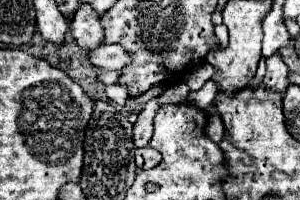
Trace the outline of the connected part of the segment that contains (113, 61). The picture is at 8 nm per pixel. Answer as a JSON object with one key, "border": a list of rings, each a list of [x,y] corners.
{"border":[[[101,45],[89,53],[89,61],[95,67],[119,71],[131,61],[131,55],[121,45]]]}

